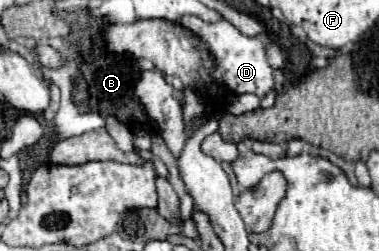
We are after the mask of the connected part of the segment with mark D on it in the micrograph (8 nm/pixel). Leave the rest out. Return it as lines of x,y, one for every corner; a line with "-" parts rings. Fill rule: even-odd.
185,19
181,23
183,27
189,27
193,33
201,35
205,43
209,43
209,51
213,51
213,57
217,59
217,79
229,87
229,91
241,95
241,93
253,93
257,97
265,97
273,89
273,69
267,65
265,55
265,37
247,37
237,27
233,27
229,21
221,19
217,23
205,23
201,19

